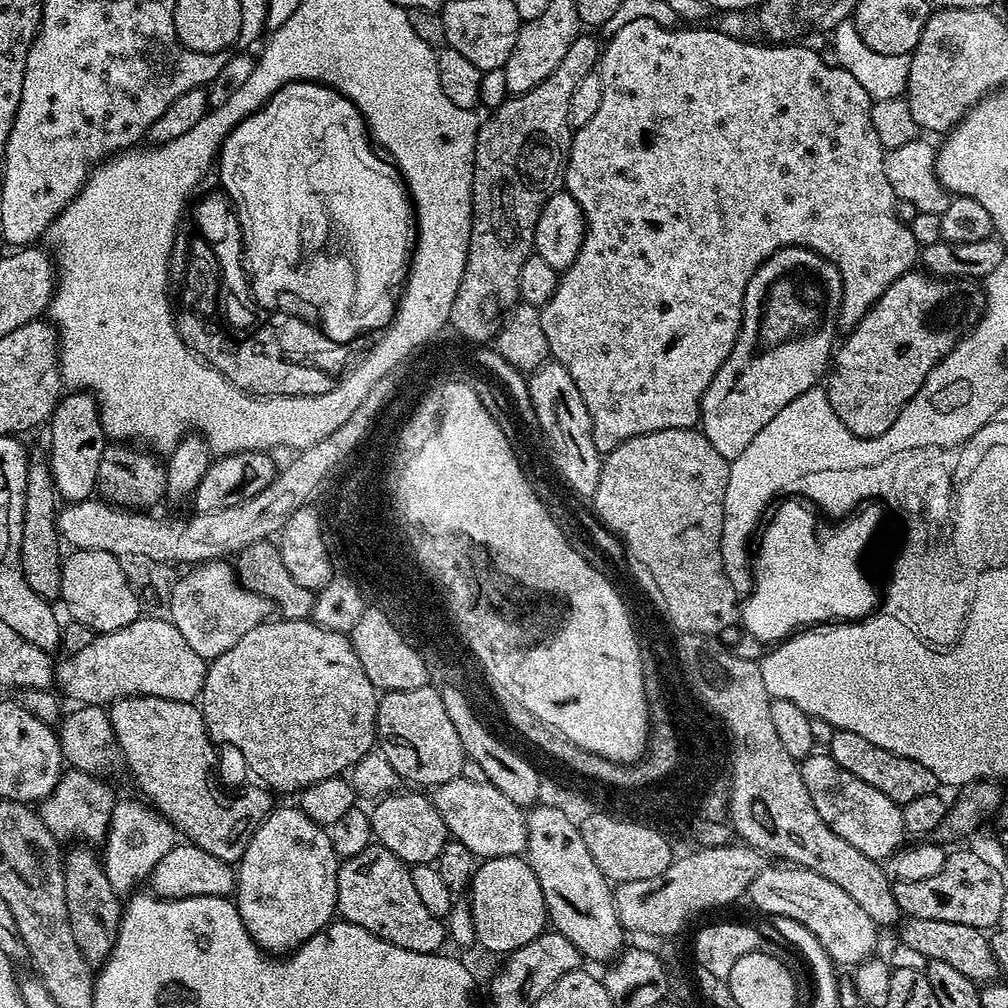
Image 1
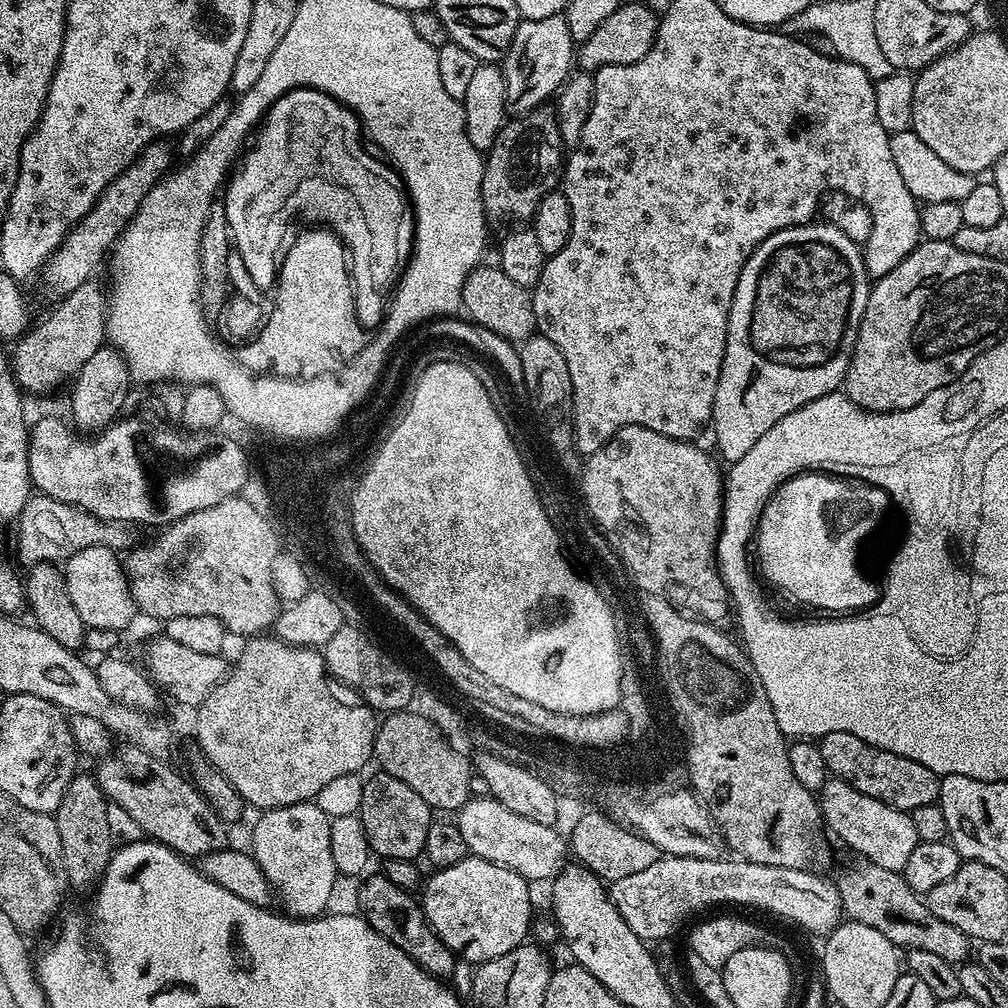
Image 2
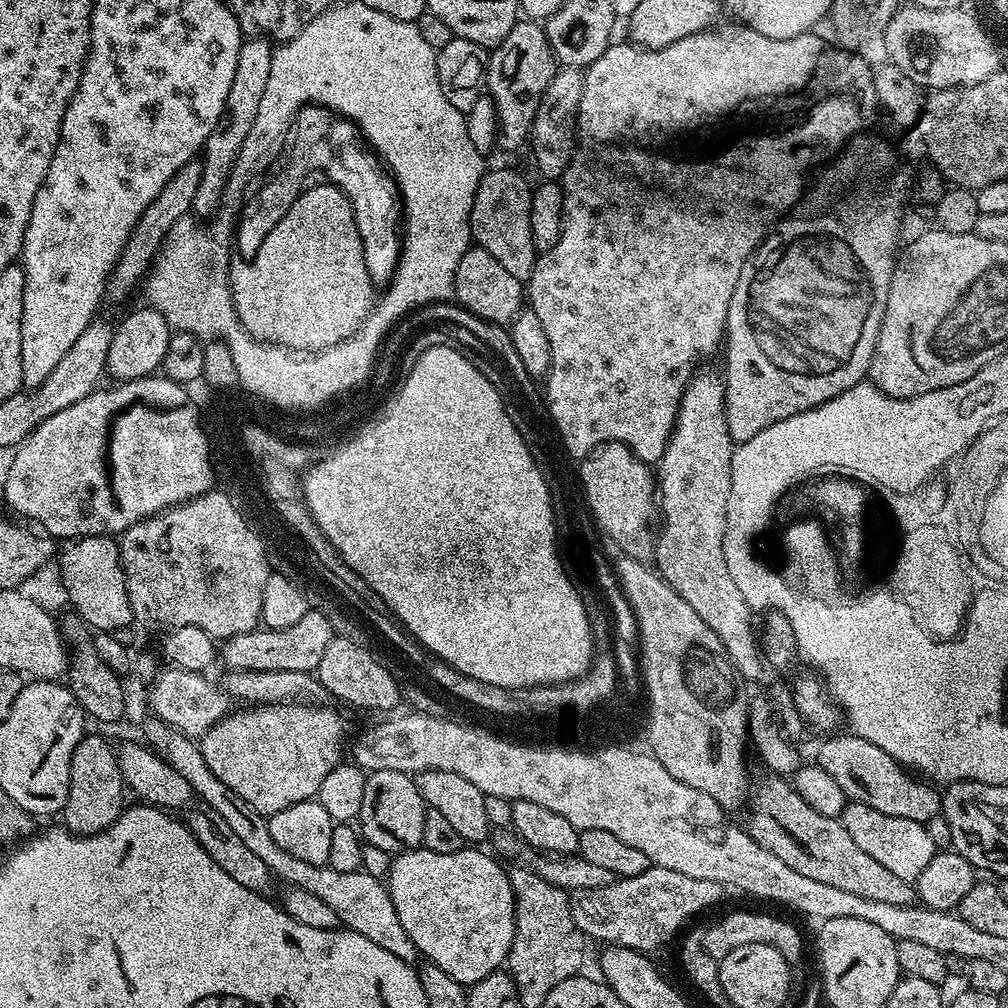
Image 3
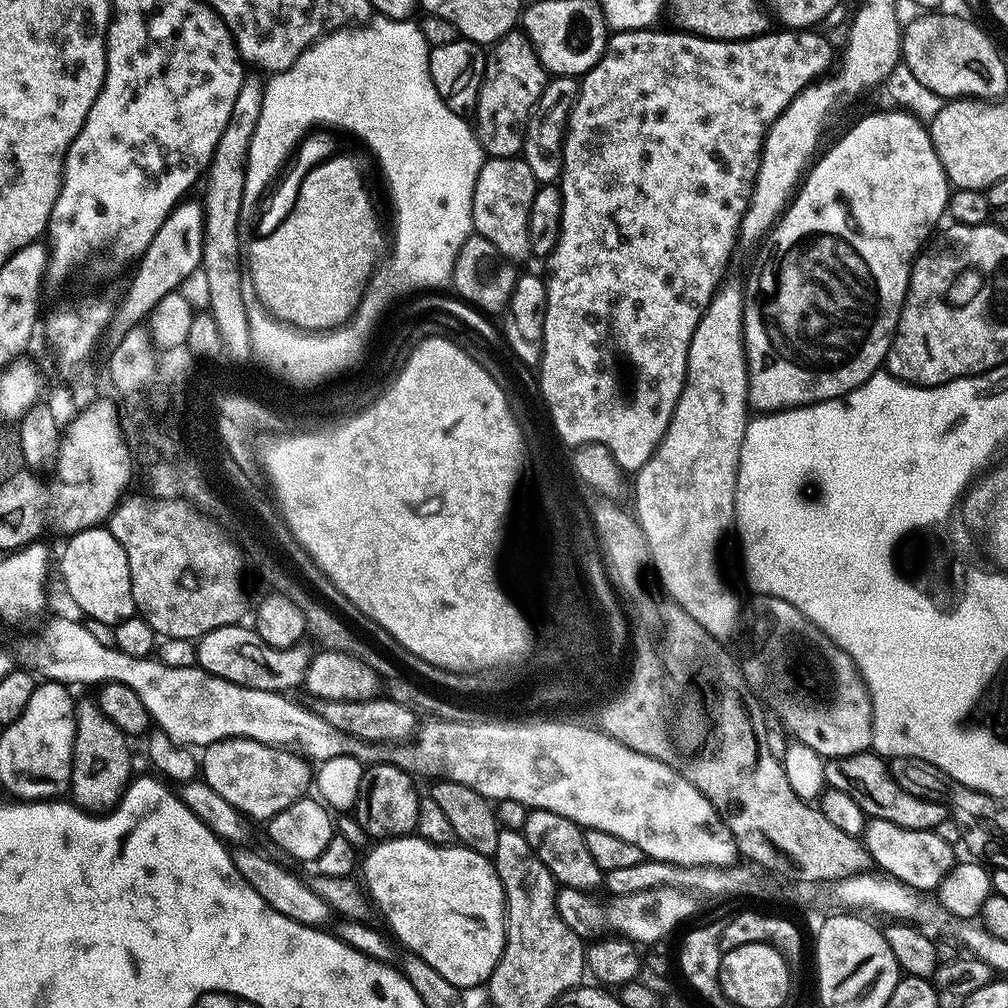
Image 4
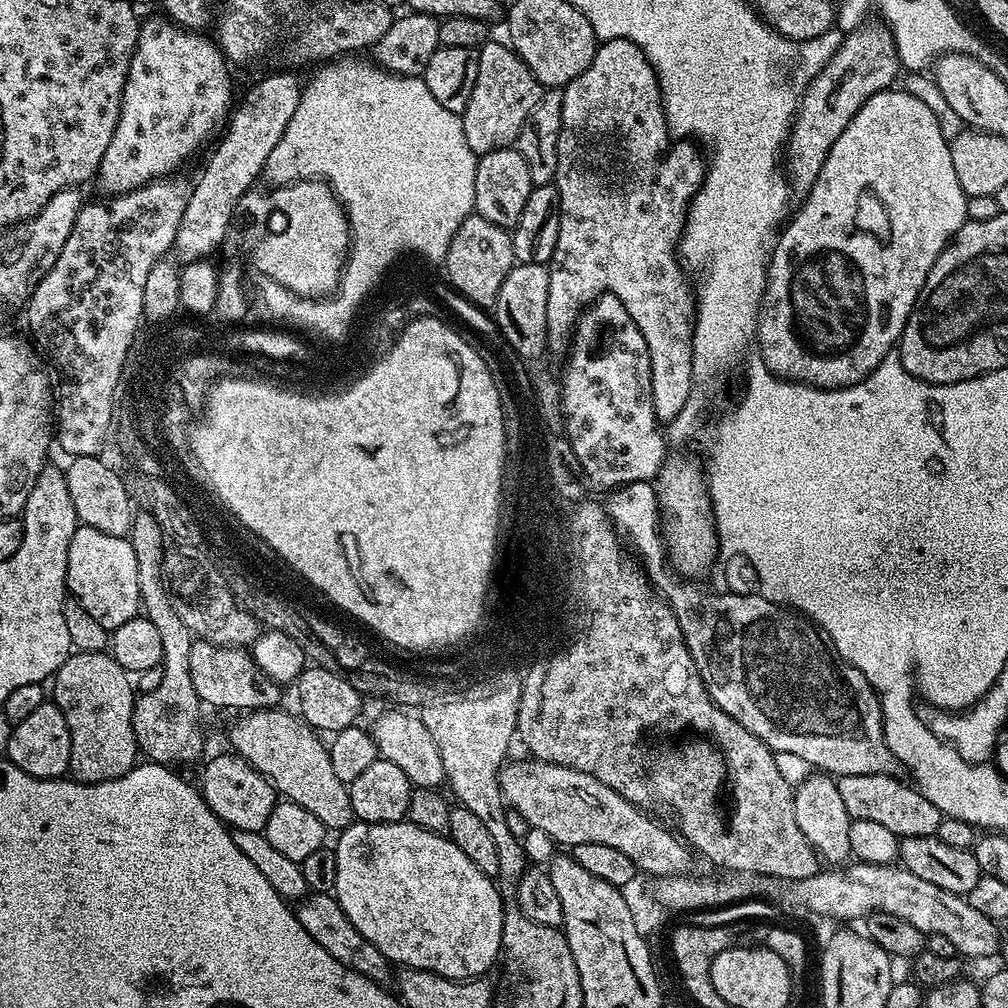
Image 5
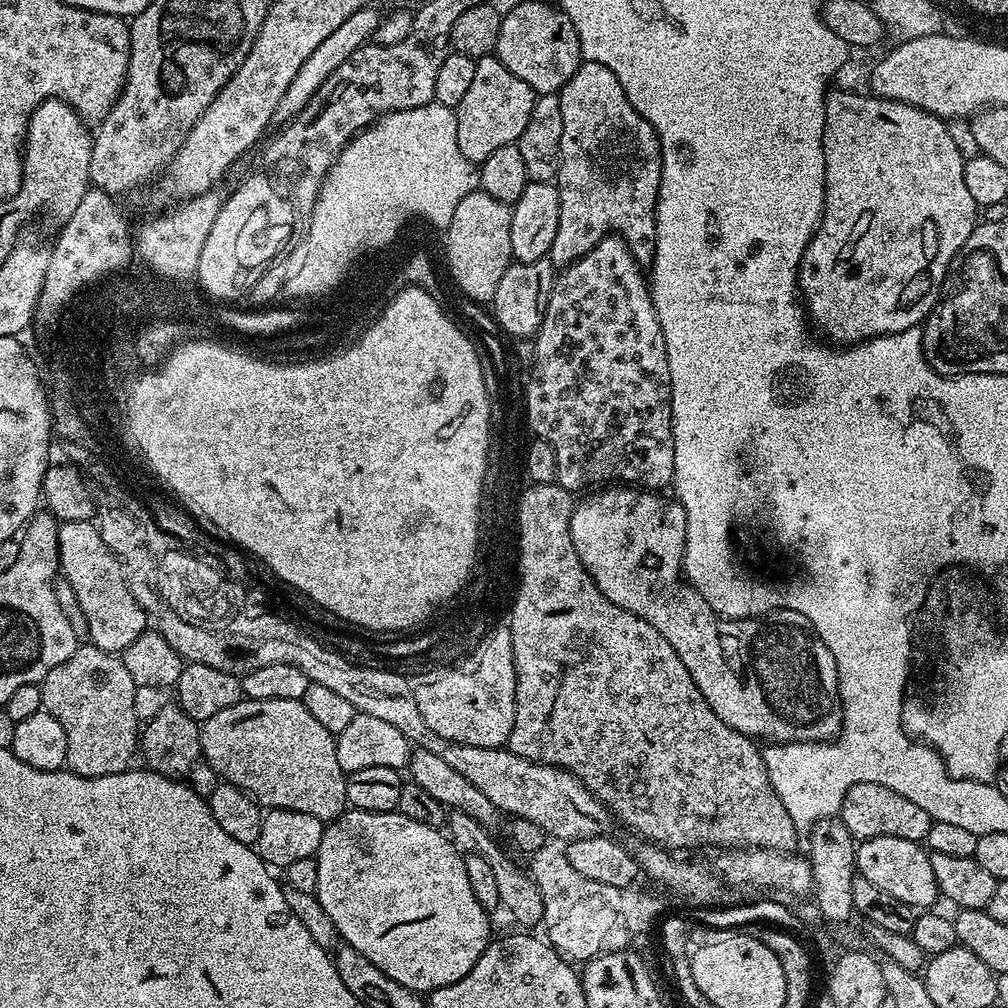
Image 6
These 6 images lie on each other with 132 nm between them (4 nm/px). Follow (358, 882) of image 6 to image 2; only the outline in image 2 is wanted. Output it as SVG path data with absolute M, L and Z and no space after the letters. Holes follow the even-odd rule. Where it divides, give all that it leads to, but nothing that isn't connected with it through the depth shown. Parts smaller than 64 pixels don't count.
M468 855L462 862L458 862L454 866L446 866L445 868L433 871L433 876L427 877L426 883L423 885L422 893L424 892L424 900L422 896L422 907L424 916L428 919L428 925L434 930L434 934L438 934L438 938L446 945L454 954L458 954L461 961L469 960L472 966L479 966L488 960L496 959L506 954L507 951L512 951L516 947L525 943L529 939L528 927L532 924L532 892L529 881L523 880L521 876L514 870L510 870L506 866L498 866L494 862L484 860L480 856Z

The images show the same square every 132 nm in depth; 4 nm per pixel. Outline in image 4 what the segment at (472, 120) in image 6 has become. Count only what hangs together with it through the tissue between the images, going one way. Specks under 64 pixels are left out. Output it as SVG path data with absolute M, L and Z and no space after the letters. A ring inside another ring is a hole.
M510 31L487 49L484 77L474 109L474 131L485 154L495 158L523 153L528 116L549 79L549 73L544 71L534 46L523 31Z

